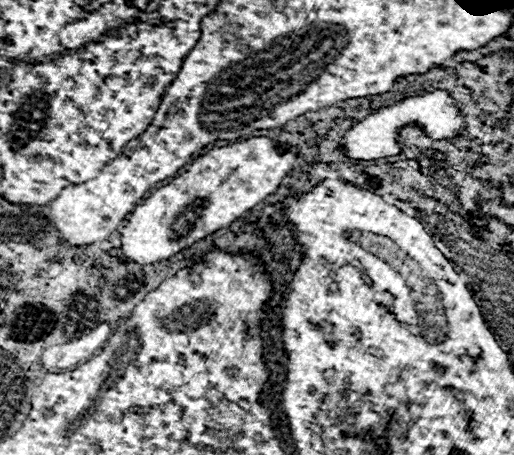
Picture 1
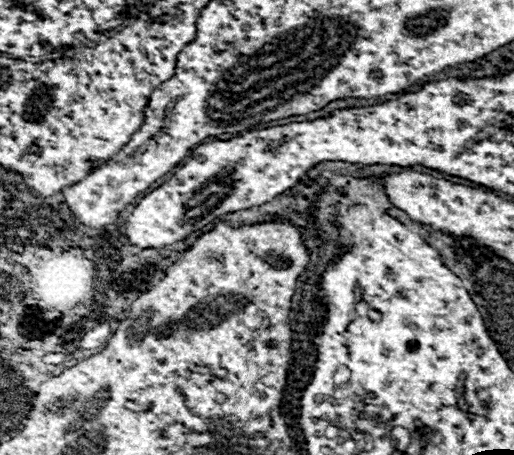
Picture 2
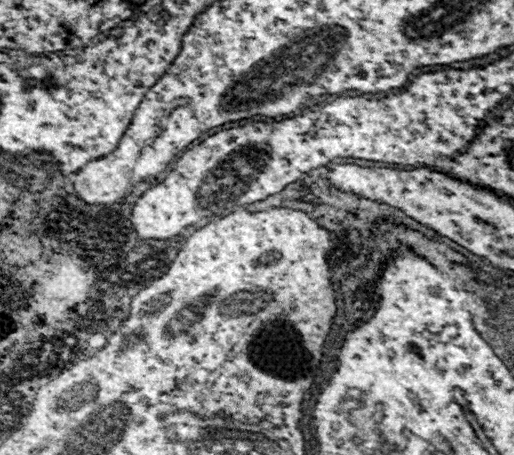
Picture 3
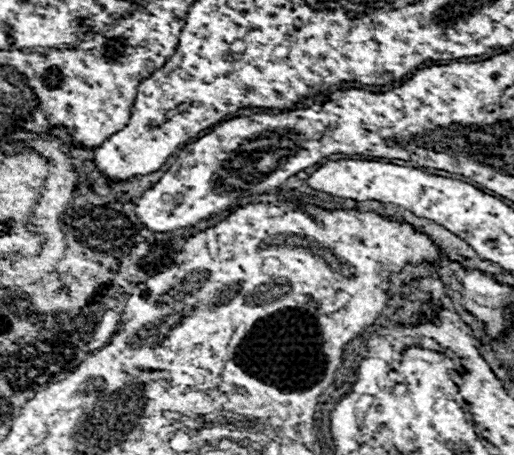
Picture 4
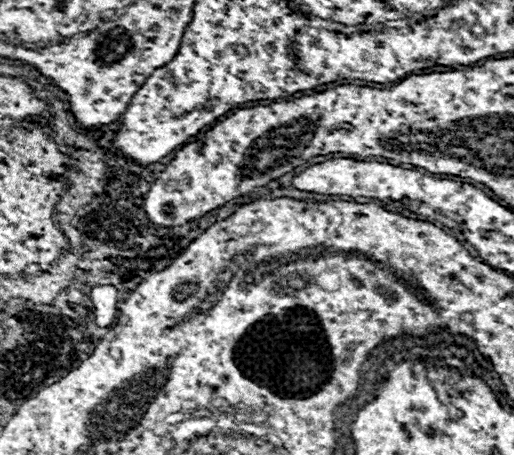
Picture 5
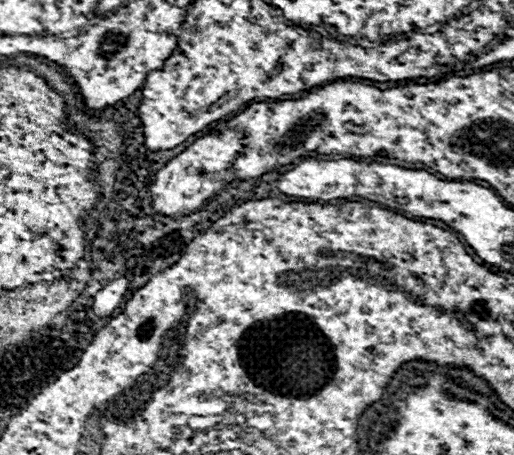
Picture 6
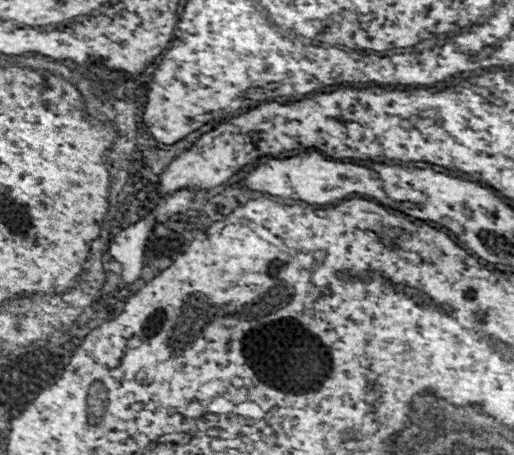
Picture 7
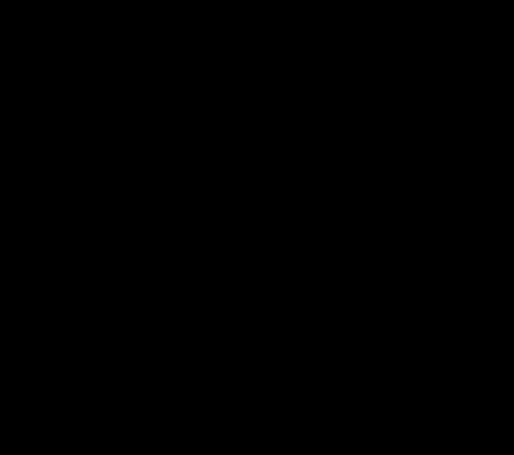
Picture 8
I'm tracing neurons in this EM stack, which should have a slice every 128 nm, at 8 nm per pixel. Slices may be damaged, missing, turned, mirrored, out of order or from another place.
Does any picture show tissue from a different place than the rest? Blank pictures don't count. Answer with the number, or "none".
none

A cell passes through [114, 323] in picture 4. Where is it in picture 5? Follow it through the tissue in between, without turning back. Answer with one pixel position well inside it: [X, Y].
[105, 298]

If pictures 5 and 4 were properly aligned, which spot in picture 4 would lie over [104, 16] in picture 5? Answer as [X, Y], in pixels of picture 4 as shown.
[104, 16]

